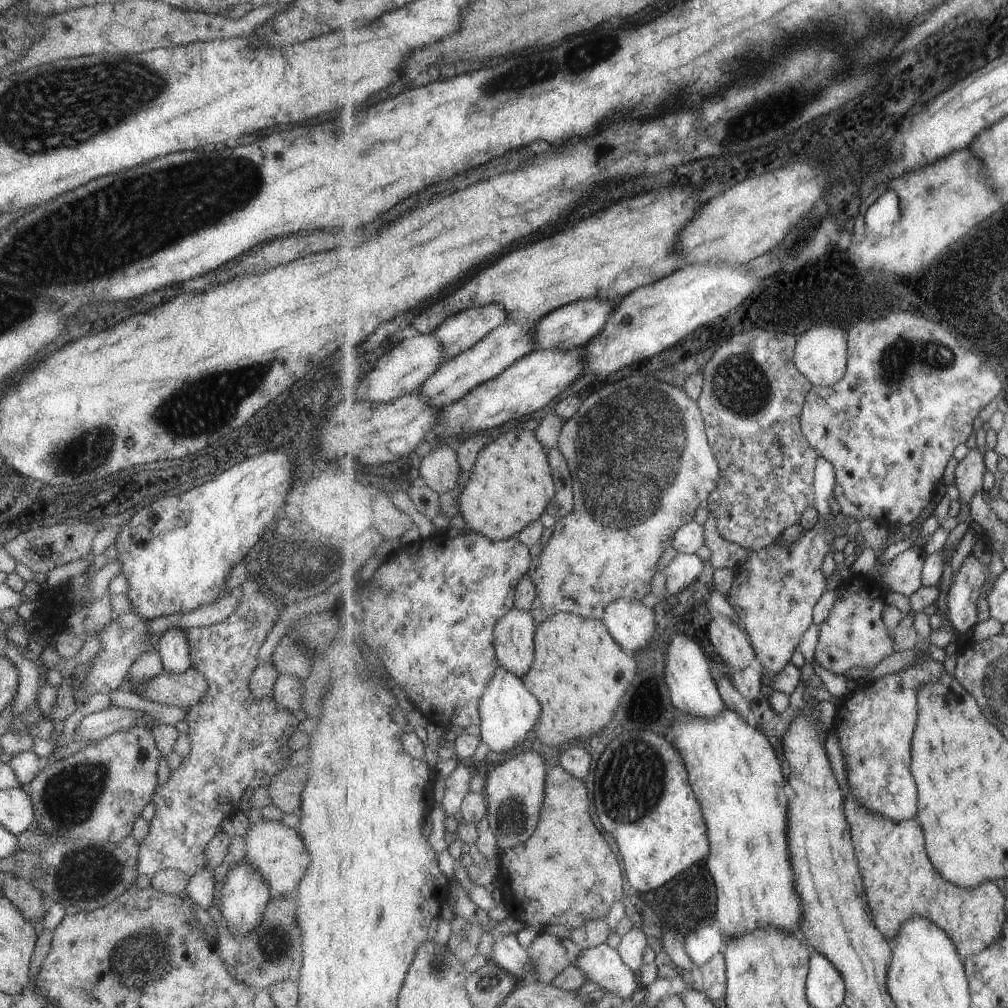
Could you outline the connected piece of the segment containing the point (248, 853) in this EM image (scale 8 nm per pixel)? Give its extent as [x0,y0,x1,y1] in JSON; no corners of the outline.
[245,817,309,899]

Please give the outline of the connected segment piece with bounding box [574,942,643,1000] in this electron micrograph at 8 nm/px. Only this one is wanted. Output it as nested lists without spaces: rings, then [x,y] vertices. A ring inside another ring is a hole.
[[[603,943],[583,949],[580,957],[574,962],[593,981],[600,990],[616,994],[622,999],[631,998],[636,991],[643,988],[635,971],[622,959],[611,943]]]

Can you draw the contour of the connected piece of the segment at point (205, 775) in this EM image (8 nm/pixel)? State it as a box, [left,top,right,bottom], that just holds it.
[136,576,298,878]

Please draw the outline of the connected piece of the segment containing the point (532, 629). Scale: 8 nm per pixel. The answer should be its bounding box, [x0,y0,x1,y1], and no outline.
[494,607,538,682]

